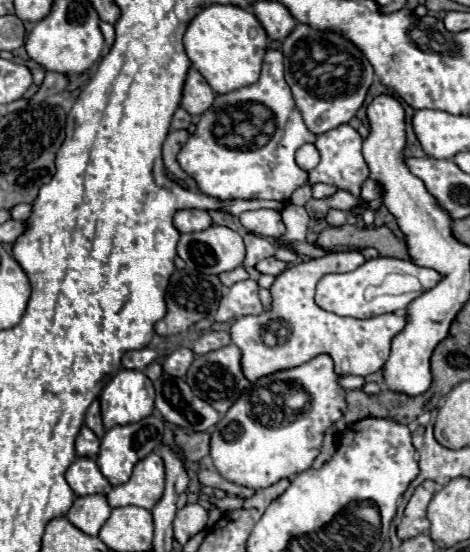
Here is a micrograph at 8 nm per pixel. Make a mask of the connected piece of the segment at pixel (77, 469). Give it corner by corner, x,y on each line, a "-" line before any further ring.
78,456
66,472
66,482
76,496
104,494
106,488
110,488
110,482
96,464
96,456

